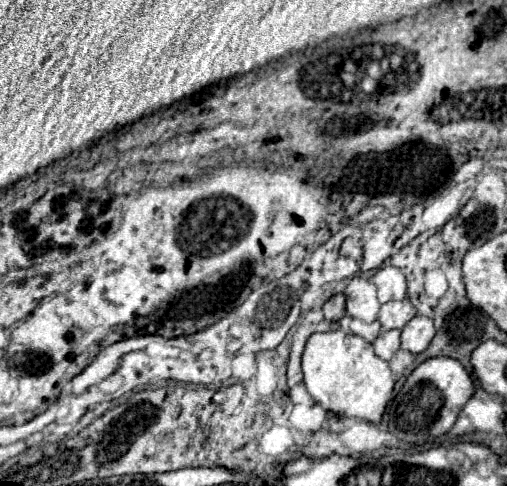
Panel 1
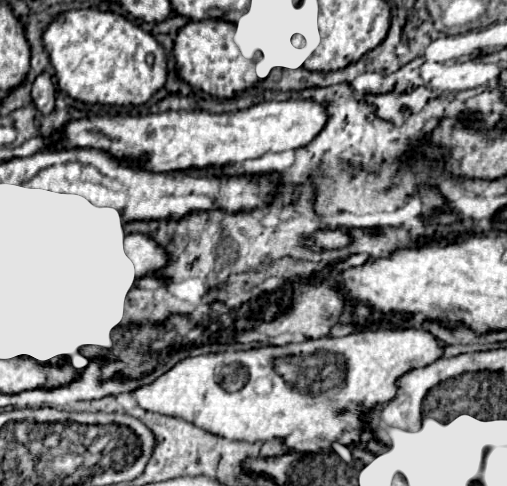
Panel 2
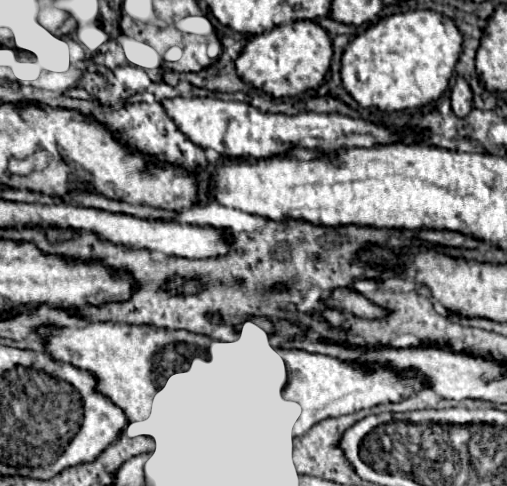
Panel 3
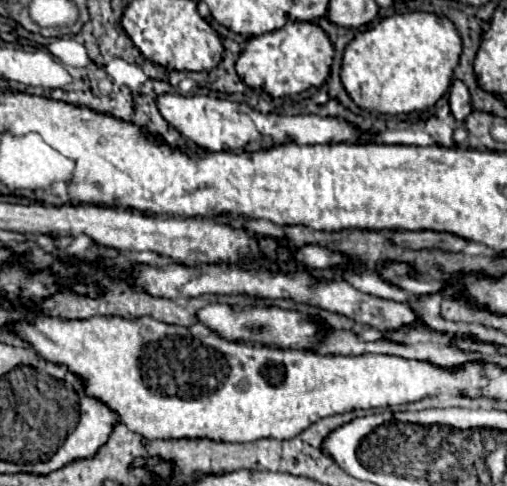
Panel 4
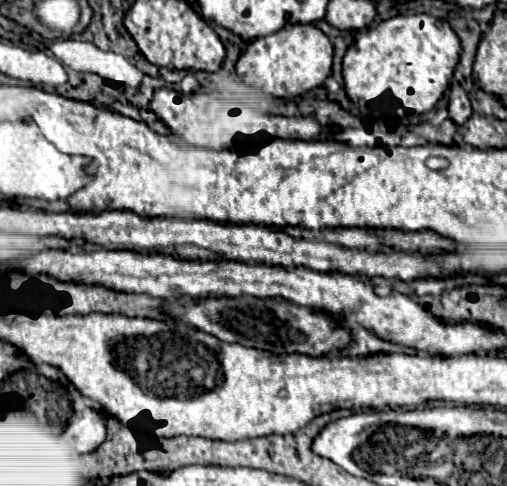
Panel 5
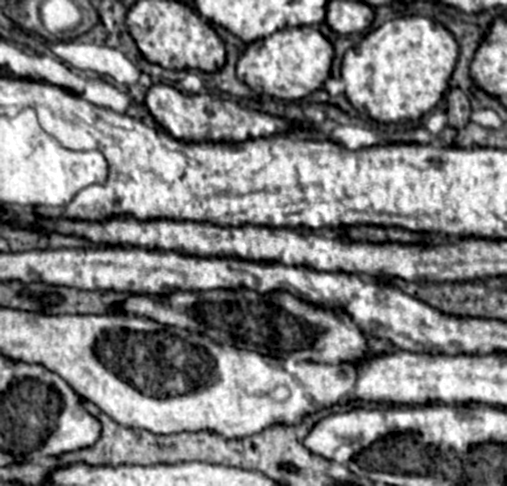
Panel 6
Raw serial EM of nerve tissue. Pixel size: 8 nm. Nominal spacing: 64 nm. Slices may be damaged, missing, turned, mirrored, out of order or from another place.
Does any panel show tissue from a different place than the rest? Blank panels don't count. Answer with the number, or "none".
1

